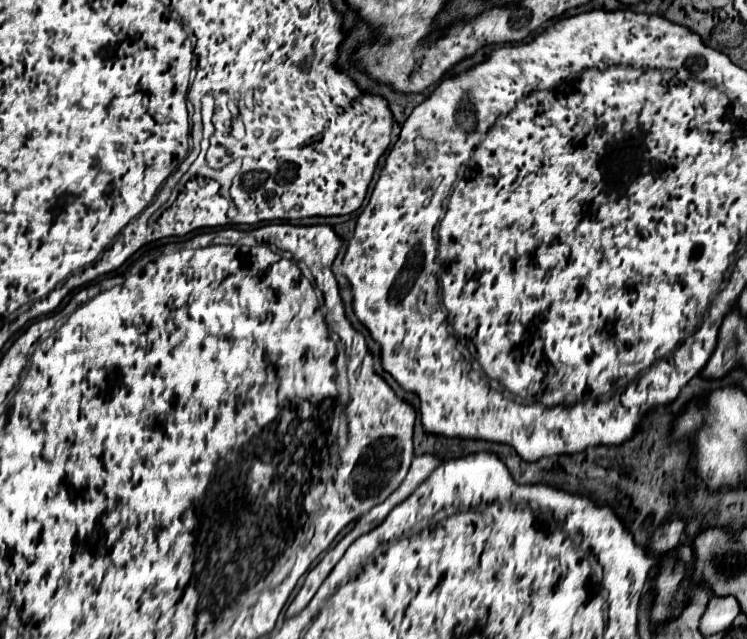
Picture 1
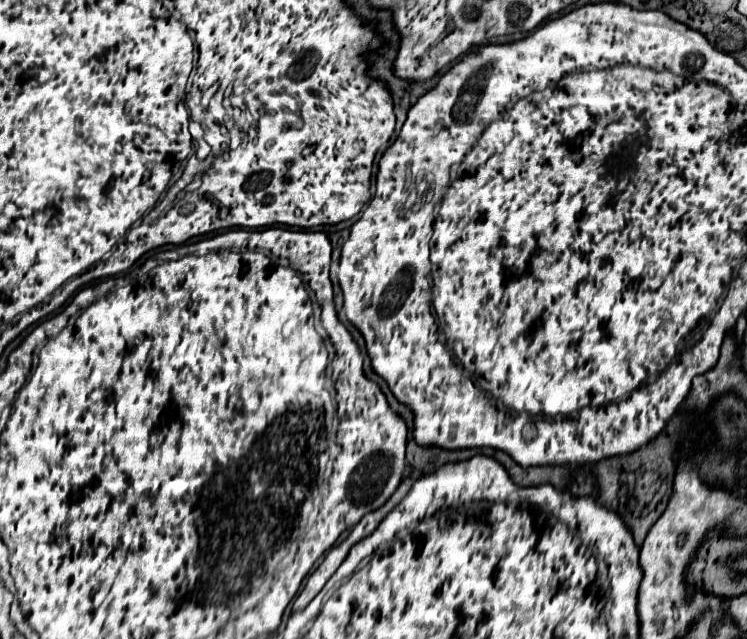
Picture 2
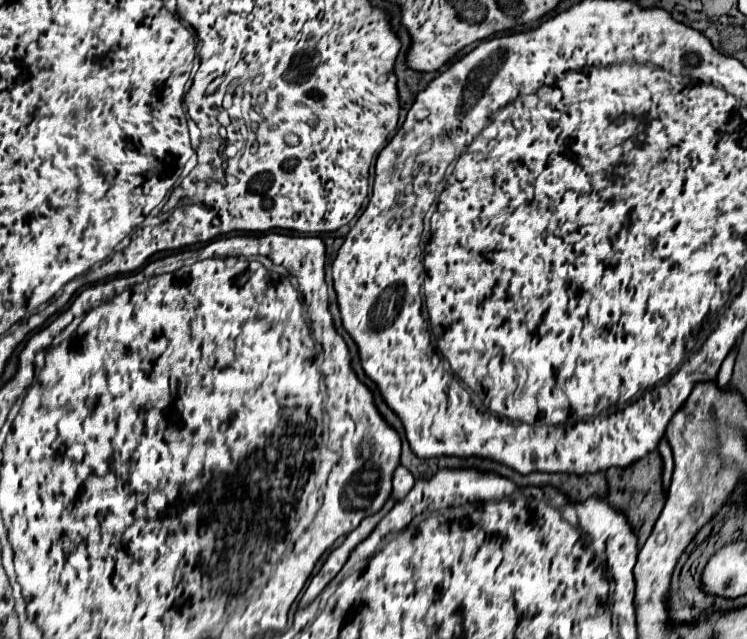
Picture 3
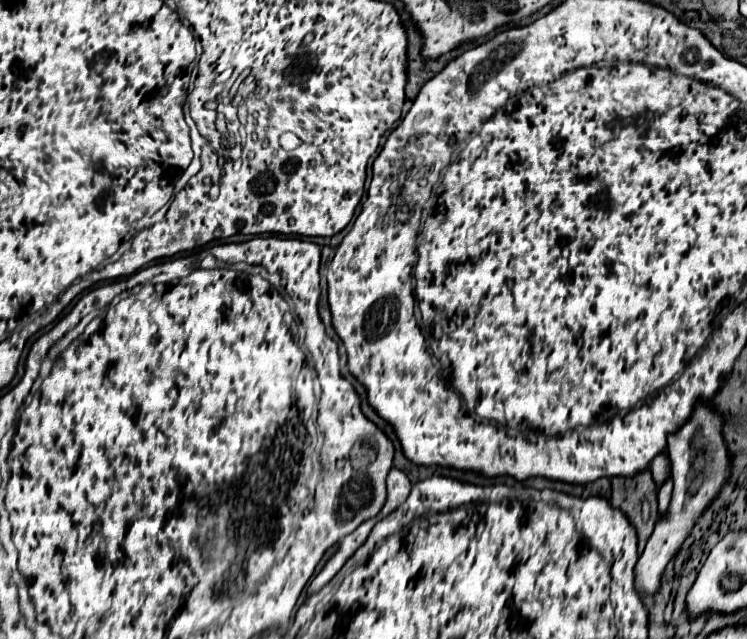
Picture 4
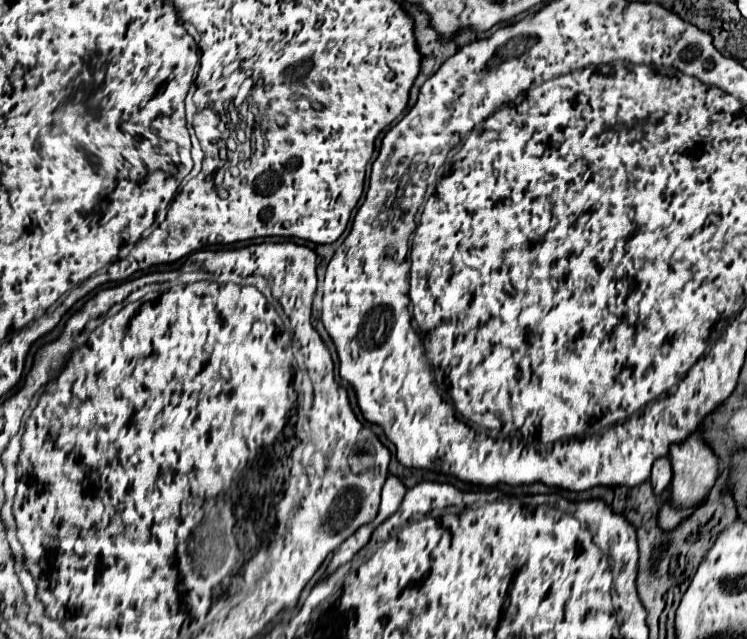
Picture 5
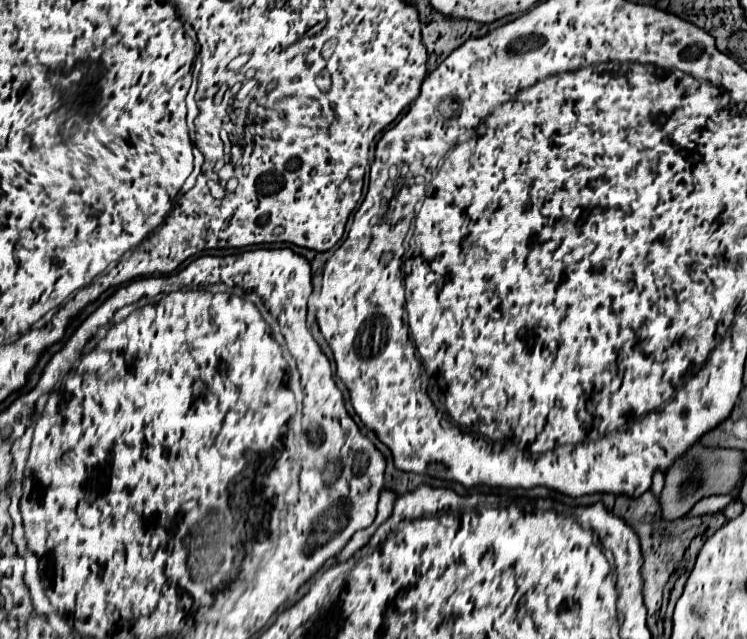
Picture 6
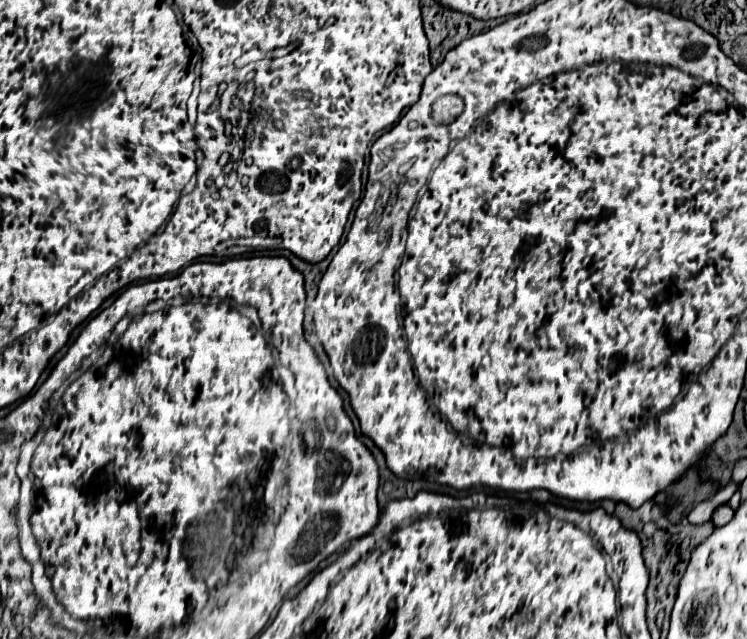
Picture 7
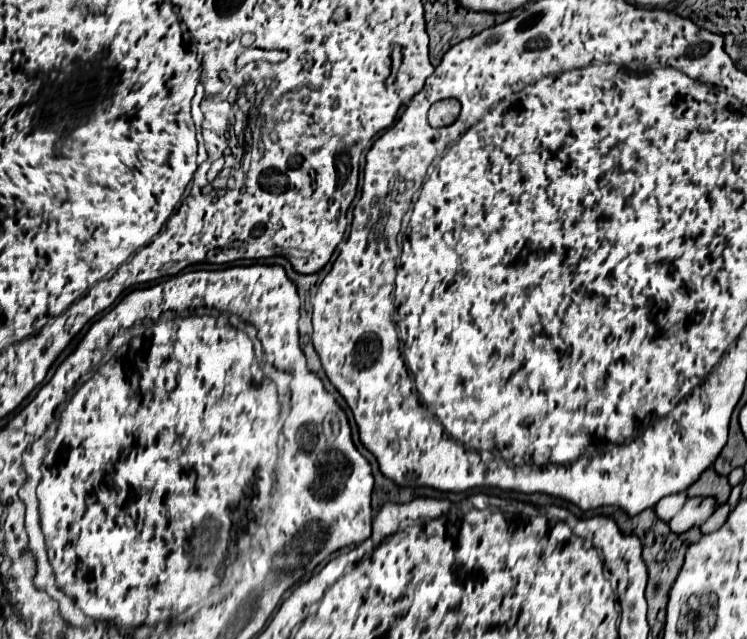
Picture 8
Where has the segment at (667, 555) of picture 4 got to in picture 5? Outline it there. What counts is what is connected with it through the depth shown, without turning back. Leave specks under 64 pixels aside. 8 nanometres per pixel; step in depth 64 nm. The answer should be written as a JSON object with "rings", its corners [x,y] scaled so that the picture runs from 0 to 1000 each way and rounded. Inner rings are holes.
{"rings":[[[932,676],[916,695],[905,695],[905,701],[900,701],[897,707],[897,720],[900,720],[900,736],[902,736],[900,789],[905,795],[924,795],[934,789],[940,779],[945,779],[948,767],[956,761],[959,745],[961,745],[961,720],[953,701],[940,692],[937,679]]]}

